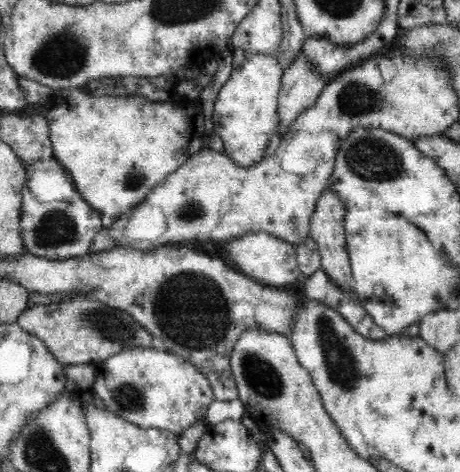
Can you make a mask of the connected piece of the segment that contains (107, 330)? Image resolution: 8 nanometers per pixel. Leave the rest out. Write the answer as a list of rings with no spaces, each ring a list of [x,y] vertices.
[[[83,296],[27,307],[18,316],[17,323],[23,330],[41,339],[65,367],[71,364],[95,365],[126,349],[153,347],[153,335],[129,313]]]

